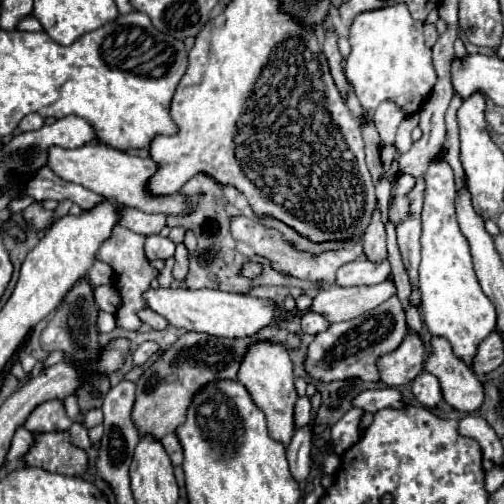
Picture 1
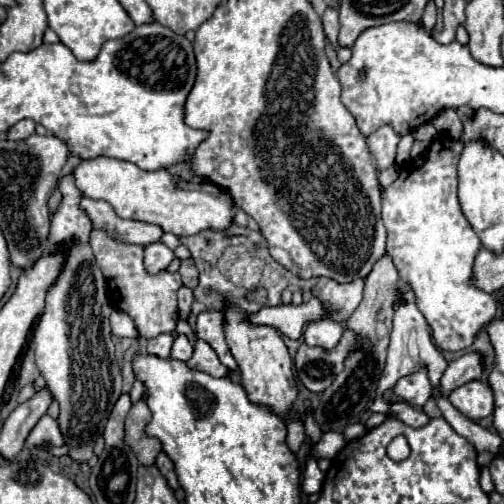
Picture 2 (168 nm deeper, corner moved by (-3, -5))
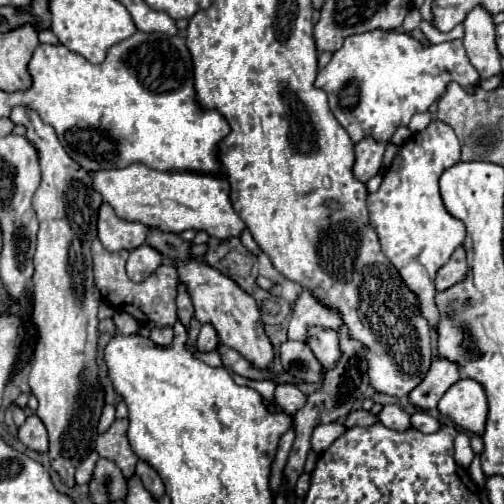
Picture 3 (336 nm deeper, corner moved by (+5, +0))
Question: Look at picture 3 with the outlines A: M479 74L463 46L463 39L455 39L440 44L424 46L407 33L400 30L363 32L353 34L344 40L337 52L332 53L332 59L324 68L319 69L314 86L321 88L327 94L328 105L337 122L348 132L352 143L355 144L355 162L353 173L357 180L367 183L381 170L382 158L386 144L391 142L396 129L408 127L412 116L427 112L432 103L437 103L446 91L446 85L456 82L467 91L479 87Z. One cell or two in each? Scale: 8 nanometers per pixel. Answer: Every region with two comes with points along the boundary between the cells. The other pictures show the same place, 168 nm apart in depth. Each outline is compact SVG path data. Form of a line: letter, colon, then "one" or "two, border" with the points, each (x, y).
A: two, border (386, 143), (384, 141), (377, 141), (373, 137), (364, 137), (355, 145)

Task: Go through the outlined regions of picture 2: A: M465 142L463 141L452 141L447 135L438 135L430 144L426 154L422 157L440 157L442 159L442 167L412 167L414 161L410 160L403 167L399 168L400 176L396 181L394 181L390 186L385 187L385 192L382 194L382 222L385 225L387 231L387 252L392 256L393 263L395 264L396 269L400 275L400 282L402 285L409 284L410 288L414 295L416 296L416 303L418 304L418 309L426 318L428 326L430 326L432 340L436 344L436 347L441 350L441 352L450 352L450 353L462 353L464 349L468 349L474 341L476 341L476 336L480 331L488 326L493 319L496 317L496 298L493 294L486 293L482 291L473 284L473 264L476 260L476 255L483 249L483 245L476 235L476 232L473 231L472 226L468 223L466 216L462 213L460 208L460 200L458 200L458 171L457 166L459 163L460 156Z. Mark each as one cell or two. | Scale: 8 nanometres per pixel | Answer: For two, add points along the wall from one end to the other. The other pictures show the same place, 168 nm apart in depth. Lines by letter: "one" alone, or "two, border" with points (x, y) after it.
A: one

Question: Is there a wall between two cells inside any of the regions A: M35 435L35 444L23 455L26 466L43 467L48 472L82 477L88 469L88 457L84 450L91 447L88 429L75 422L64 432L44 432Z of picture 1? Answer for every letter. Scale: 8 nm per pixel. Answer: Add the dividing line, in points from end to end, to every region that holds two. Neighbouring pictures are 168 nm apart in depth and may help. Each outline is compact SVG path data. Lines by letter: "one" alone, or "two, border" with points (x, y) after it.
A: two, border (68, 431), (70, 441), (83, 451)

